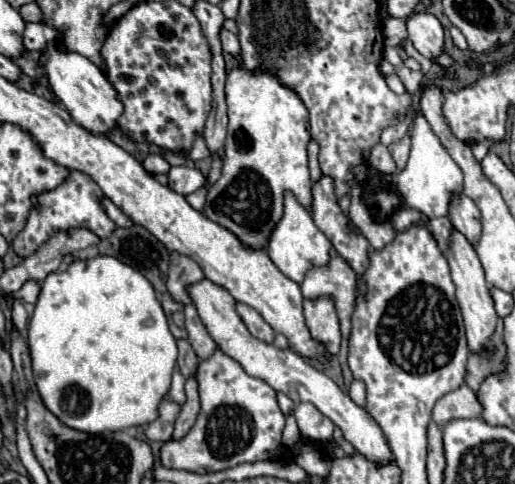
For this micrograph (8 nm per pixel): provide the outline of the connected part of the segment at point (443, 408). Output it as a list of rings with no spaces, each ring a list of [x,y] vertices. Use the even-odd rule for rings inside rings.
[[[465,383],[449,393],[445,393],[433,407],[433,421],[443,427],[451,419],[477,419],[483,415],[483,407],[477,393]]]

